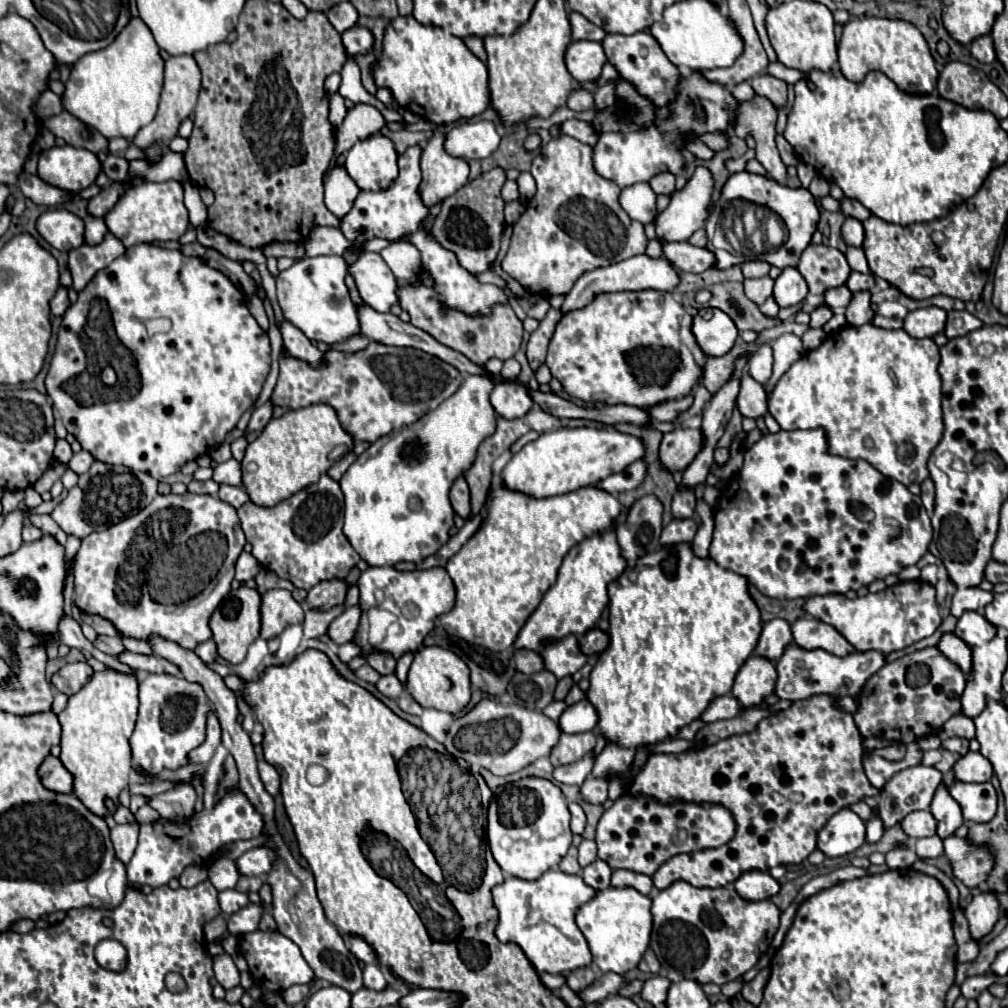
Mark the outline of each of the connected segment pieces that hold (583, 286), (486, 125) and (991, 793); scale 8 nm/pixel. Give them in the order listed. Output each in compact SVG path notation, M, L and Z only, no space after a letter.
M639 254L635 258L627 258L627 262L617 262L611 264L607 268L599 268L599 270L591 270L587 274L583 274L575 286L571 288L571 292L565 296L565 302L561 306L561 312L571 312L577 308L583 308L587 302L593 300L595 294L601 292L621 292L621 290L661 290L661 292L671 292L675 286L679 286L679 270L665 258L651 258L647 254Z
M473 120L455 126L447 132L447 152L451 156L461 156L465 160L471 158L487 158L491 156L501 142L501 136L491 120Z
M955 782L949 794L959 802L965 820L989 822L997 812L997 792L991 782L985 784L965 784Z

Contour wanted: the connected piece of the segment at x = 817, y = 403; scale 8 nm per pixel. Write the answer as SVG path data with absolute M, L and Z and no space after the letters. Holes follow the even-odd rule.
M863 324L863 326L845 326L843 330L839 330L837 334L831 334L823 340L823 344L815 350L805 352L797 362L791 364L791 368L779 378L779 382L775 384L775 388L769 392L767 404L769 404L769 414L779 422L779 426L783 430L813 430L813 428L823 428L827 434L827 444L829 444L829 454L835 456L843 456L843 458L863 458L867 460L873 468L877 468L883 476L889 476L893 480L899 480L901 484L909 486L913 482L921 484L927 476L927 458L933 452L933 448L941 442L943 436L943 416L942 416L942 380L937 372L939 366L939 348L931 338L911 338L905 330L885 330L885 328L877 328L875 324ZM867 438L871 440L871 446L867 446Z

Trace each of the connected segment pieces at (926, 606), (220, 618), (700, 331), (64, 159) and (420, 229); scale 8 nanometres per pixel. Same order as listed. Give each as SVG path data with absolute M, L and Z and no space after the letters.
M923 580L899 582L877 594L859 596L855 600L849 600L843 594L813 596L807 600L807 614L837 628L859 652L879 650L883 654L889 654L893 650L903 650L905 646L931 636L941 626L935 588Z
M241 586L237 590L231 590L223 602L217 606L217 610L213 612L209 626L213 632L213 640L217 644L217 654L227 660L229 664L241 664L247 656L247 648L249 644L259 636L259 624L261 624L261 616L259 616L259 606L261 606L261 596L257 590L249 588L249 586Z
M705 308L693 318L693 334L705 356L723 356L737 340L737 326L725 312Z
M53 146L39 156L39 178L67 192L79 192L91 186L101 172L99 158L85 148Z
M413 146L399 156L399 176L393 180L393 184L387 190L379 190L379 192L361 190L359 196L355 198L353 208L343 216L341 232L347 240L357 240L357 242L363 242L365 238L367 240L385 238L389 242L413 244L421 252L421 268L431 276L433 290L439 294L443 308L453 308L467 316L489 316L495 304L509 304L507 294L495 284L481 284L475 278L475 274L467 272L457 262L457 256L451 250L443 248L431 236L431 230L423 224L429 216L429 208L421 200L421 192L419 192L419 184L423 182L423 174L419 168L419 154L421 148Z

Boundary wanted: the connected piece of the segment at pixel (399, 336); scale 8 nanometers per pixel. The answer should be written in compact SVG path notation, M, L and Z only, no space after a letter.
M361 306L357 312L359 312L359 324L361 324L363 334L365 334L369 340L373 340L373 342L379 342L379 344L385 344L385 346L419 348L419 350L423 350L423 352L427 352L427 354L433 354L433 356L441 358L443 362L447 362L447 364L455 366L463 376L465 376L465 374L485 374L483 366L473 364L469 358L465 358L465 356L463 356L463 354L459 354L457 350L451 350L451 348L443 346L443 344L441 344L441 342L437 342L431 334L427 334L425 330L419 330L419 328L415 328L415 326L407 324L407 322L403 322L403 320L401 320L399 316L395 316L395 314L381 314L381 312L371 310L369 306Z

